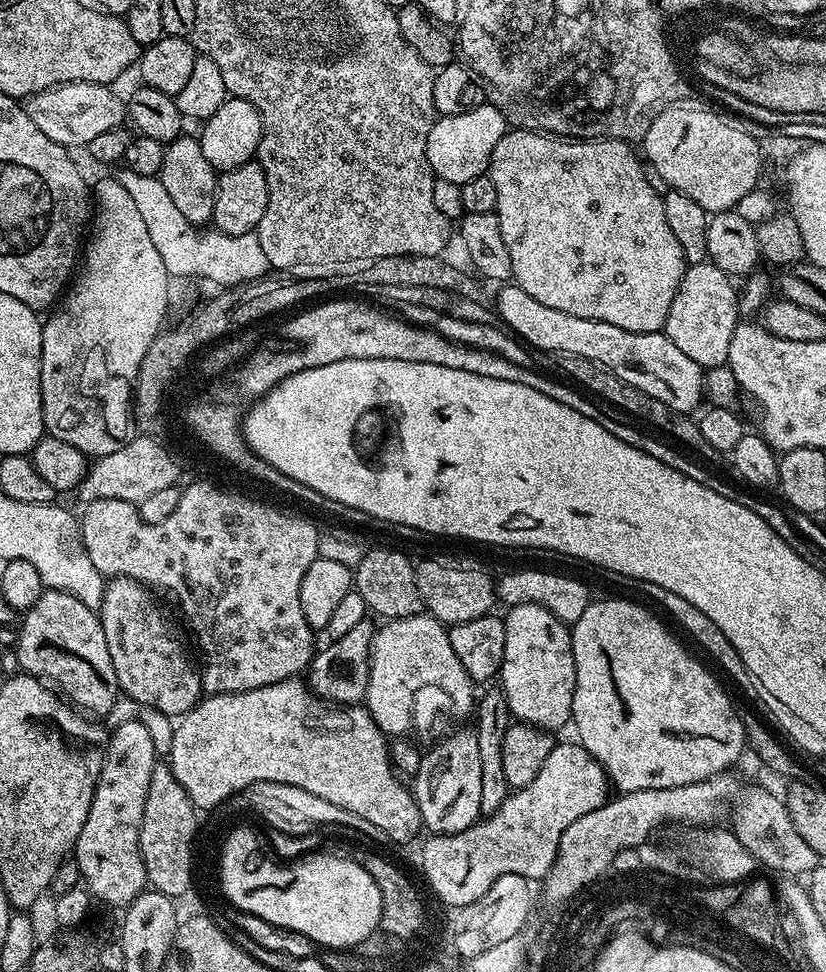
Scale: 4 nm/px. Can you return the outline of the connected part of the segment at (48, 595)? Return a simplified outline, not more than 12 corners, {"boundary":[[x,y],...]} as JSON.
{"boundary":[[50,588],[23,613],[19,667],[104,716],[121,695],[97,609]]}

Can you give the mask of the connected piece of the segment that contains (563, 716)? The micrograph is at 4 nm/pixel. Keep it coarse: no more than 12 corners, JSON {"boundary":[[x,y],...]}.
{"boundary":[[513,604],[498,673],[521,724],[572,719],[569,625]]}

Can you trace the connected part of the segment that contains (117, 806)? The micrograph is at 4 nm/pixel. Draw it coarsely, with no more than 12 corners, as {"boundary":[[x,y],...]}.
{"boundary":[[143,719],[107,737],[74,858],[99,903],[148,884],[142,810],[158,753]]}

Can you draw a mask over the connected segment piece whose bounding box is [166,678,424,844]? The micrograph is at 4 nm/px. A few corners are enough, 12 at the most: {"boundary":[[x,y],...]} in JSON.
{"boundary":[[300,678],[205,695],[166,756],[200,810],[285,783],[424,828],[367,707]]}

